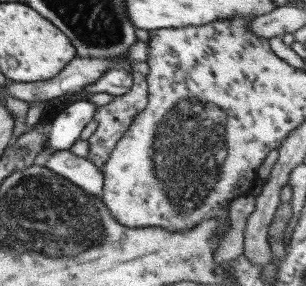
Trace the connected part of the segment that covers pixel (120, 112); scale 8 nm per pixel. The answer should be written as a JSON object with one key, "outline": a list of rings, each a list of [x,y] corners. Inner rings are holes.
{"outline":[[[135,62],[131,67],[128,67],[133,77],[132,87],[121,96],[116,96],[108,105],[98,107],[95,113],[94,120],[99,122],[96,131],[89,137],[89,153],[86,156],[87,160],[95,163],[97,168],[102,171],[103,165],[108,162],[112,155],[116,142],[127,132],[127,129],[132,125],[134,118],[147,109],[148,100],[148,82],[149,65],[146,62]]]}

